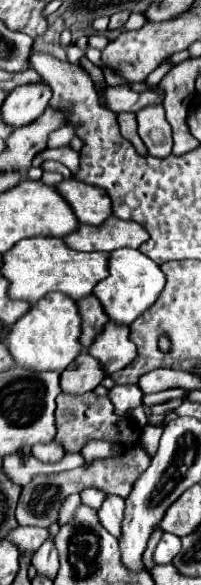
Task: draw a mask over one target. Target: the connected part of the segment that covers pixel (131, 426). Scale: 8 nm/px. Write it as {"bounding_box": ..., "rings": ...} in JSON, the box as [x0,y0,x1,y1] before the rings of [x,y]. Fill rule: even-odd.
{"bounding_box":[16,392,150,528],"rings":[[[94,392],[82,394],[82,396],[72,396],[72,394],[60,394],[58,396],[58,408],[56,408],[56,426],[58,434],[56,440],[64,444],[66,452],[80,452],[86,440],[90,438],[100,438],[110,444],[122,446],[122,452],[104,460],[94,460],[86,462],[80,468],[60,472],[60,474],[48,474],[48,476],[36,476],[30,484],[22,488],[20,502],[16,508],[16,520],[20,526],[40,526],[48,528],[52,522],[58,520],[58,508],[62,500],[68,494],[80,492],[82,488],[94,486],[102,492],[118,494],[122,498],[128,496],[132,490],[134,480],[148,468],[150,454],[142,446],[142,428],[140,424],[130,418],[130,416],[118,416],[116,410],[112,408],[112,402],[108,396],[96,396]]]}

